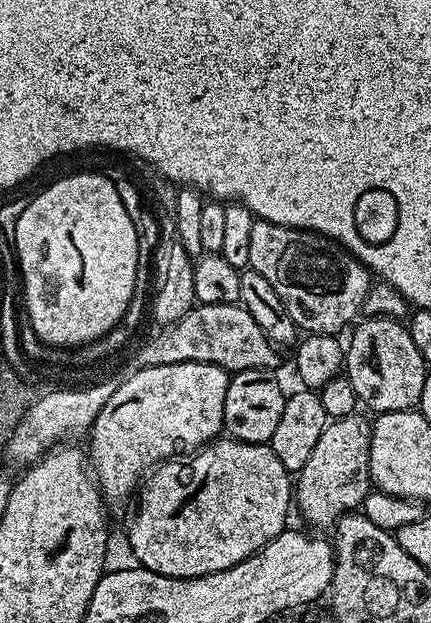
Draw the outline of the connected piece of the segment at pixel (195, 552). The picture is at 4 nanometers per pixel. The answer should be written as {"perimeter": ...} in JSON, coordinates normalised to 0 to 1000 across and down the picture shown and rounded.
{"perimeter":[[[501,703],[441,735],[399,735],[367,746],[329,772],[320,796],[323,811],[295,848],[295,873],[313,891],[311,904],[364,921],[448,928],[531,915],[531,909],[568,902],[568,896],[594,892],[626,867],[661,852],[666,820],[680,815],[680,764],[652,748],[626,713],[571,713],[534,703]]]}

